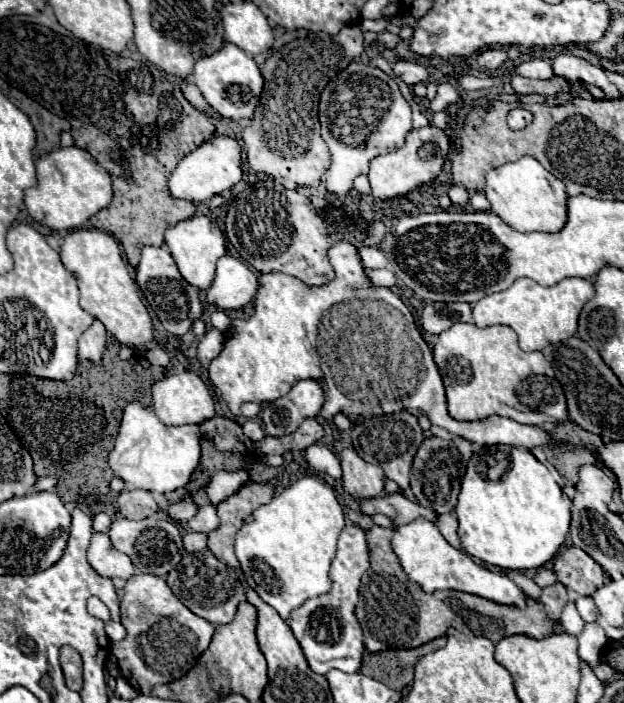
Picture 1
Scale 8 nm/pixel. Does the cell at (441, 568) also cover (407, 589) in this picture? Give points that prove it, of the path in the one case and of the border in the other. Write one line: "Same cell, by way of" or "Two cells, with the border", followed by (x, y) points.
Two cells, with the border (393, 552), (397, 554), (398, 561), (401, 561), (402, 569), (405, 570), (407, 576), (421, 586), (425, 592), (458, 590), (472, 594)

